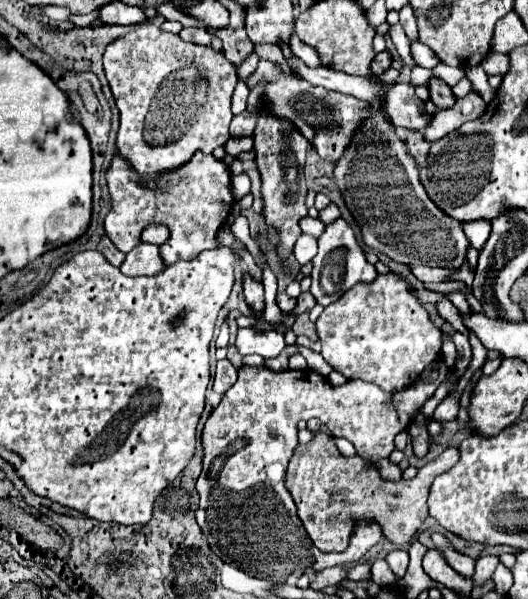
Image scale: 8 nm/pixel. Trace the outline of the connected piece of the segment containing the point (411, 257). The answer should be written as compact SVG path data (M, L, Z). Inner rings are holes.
M376 105L374 109L376 113L362 123L346 155L338 159L334 169L342 197L362 229L364 243L392 261L406 265L462 267L470 245L462 225L450 219L450 215L438 209L428 197L420 183L416 161L408 155L404 141L394 133L382 107Z

